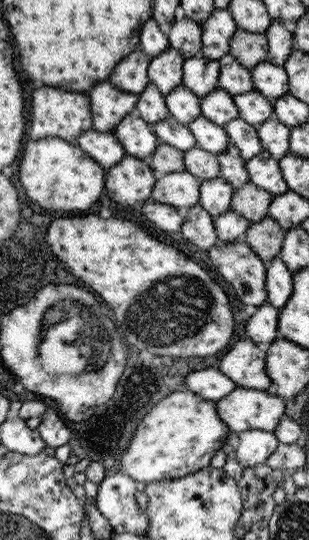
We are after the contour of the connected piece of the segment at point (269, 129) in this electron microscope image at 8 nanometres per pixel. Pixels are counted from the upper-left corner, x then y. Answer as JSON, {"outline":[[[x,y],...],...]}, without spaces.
{"outline":[[[274,114],[268,120],[256,125],[255,129],[263,151],[268,152],[274,160],[280,161],[289,152],[290,129],[280,124]]]}

